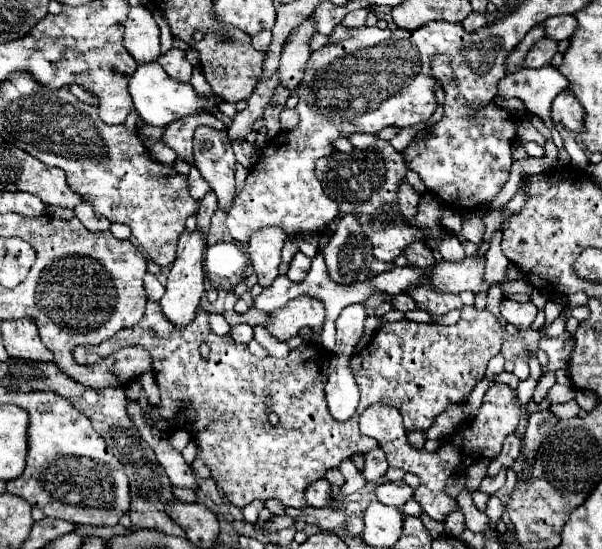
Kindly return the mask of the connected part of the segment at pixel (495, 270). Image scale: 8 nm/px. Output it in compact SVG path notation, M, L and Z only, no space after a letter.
M497 230L493 233L490 247L486 254L484 280L488 286L509 281L508 278L506 278L506 268L509 264L509 260L502 254L500 247L501 241L502 231Z

